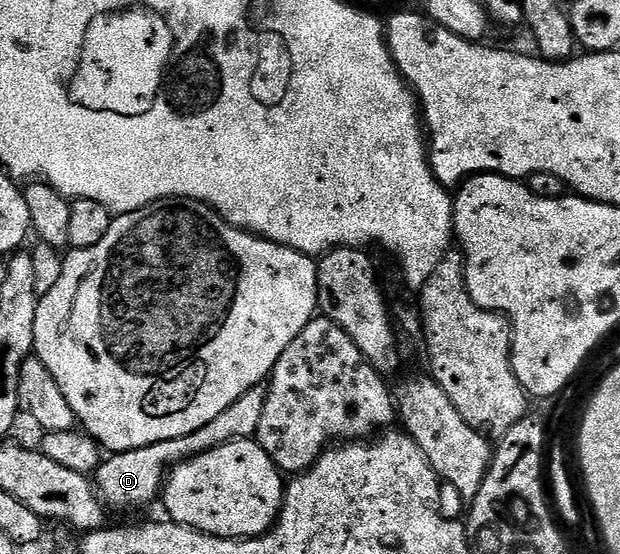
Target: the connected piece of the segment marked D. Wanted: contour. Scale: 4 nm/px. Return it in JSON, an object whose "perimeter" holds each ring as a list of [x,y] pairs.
{"perimeter":[[[264,386],[246,390],[246,394],[238,398],[238,402],[226,406],[226,410],[222,410],[222,414],[214,418],[214,422],[206,422],[206,426],[202,426],[202,430],[194,430],[194,434],[170,438],[166,442],[154,442],[150,446],[134,450],[111,453],[107,458],[101,459],[100,466],[94,473],[96,495],[109,509],[140,508],[143,504],[150,503],[155,496],[157,499],[161,495],[169,471],[176,465],[223,444],[253,439],[258,430],[258,421],[262,419],[262,406],[266,406],[267,393],[267,387]]]}

